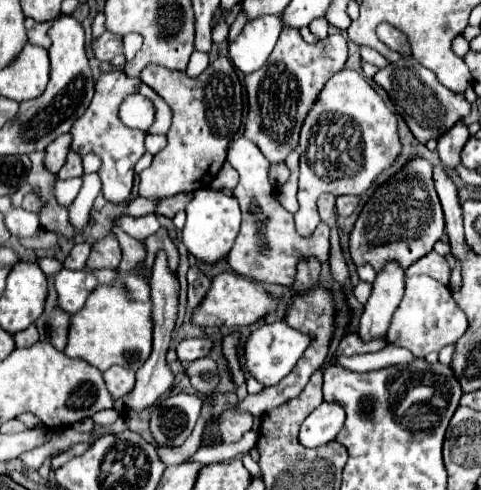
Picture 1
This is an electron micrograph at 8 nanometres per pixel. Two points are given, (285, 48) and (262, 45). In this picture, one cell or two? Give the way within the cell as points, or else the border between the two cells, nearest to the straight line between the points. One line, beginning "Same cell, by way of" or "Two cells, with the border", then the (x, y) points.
Two cells, with the border (246, 75), (250, 75), (250, 73), (254, 73), (254, 71), (264, 67), (264, 63), (268, 61), (268, 57), (272, 54), (283, 28)

